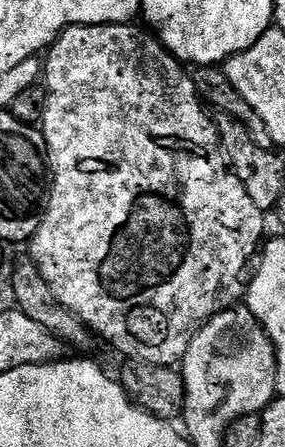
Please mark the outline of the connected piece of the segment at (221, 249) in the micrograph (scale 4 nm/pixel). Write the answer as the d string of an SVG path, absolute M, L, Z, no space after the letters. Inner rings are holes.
M102 23L98 27L67 27L61 35L58 36L52 46L49 48L48 54L44 59L44 86L46 88L46 108L44 109L44 117L40 124L40 130L44 138L46 138L46 154L48 156L49 166L52 168L52 182L48 187L48 198L46 201L46 212L42 215L42 224L34 238L29 240L28 251L29 258L34 260L34 264L40 269L40 273L44 277L44 281L48 281L48 289L52 289L52 293L56 293L56 301L60 301L60 305L64 305L76 317L80 317L83 323L90 328L95 336L98 335L102 339L107 339L120 354L126 355L127 360L137 361L139 363L151 363L152 365L164 365L165 367L174 367L181 364L182 358L188 353L188 345L192 345L192 337L196 337L196 333L203 325L206 324L213 315L218 315L228 307L235 306L243 298L244 295L244 279L242 283L242 274L246 271L246 266L250 263L250 258L257 256L260 251L260 244L263 242L262 234L266 231L267 216L257 207L252 205L252 197L248 197L248 193L244 189L244 185L235 177L233 170L222 150L222 144L218 138L218 129L215 120L210 119L211 112L208 110L207 104L197 91L191 72L187 70L183 64L179 63L149 30L141 31L138 25L128 23Z

